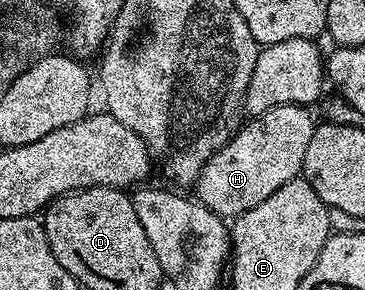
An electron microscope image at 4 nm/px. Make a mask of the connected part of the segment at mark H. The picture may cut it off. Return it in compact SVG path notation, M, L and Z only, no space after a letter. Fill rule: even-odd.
M279 106L270 108L270 112L255 115L252 122L245 121L240 129L204 165L204 170L194 183L195 201L219 214L224 220L234 220L242 212L250 212L262 200L267 200L282 188L282 184L290 184L290 180L301 177L306 160L306 147L310 144L310 136L314 136L317 123L312 122L313 111L306 106Z

